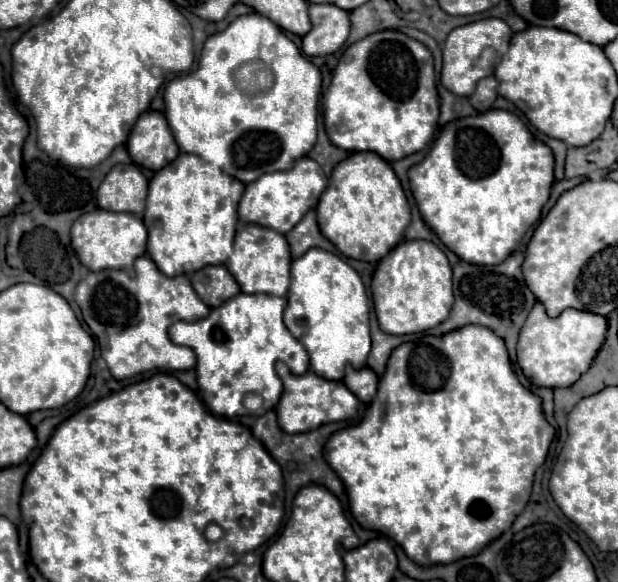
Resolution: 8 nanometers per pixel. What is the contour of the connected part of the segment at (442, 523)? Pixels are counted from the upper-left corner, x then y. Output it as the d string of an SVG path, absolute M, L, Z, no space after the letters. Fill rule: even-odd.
M467 324L465 328L457 328L443 336L423 336L417 342L401 344L401 348L397 348L395 354L389 358L387 372L381 378L379 392L377 392L375 400L369 404L365 418L357 426L343 428L327 440L325 460L343 480L347 496L349 496L351 514L363 528L385 534L387 538L391 538L393 542L403 546L405 554L421 566L449 564L463 556L477 554L479 550L483 550L489 542L499 538L509 528L509 498L511 498L511 524L523 512L523 508L531 496L531 484L533 484L535 470L545 462L553 434L555 434L553 426L549 426L549 422L543 416L541 398L535 396L531 390L523 388L517 374L509 366L509 354L507 354L505 342L493 330L489 330L485 326Z

